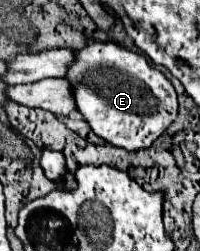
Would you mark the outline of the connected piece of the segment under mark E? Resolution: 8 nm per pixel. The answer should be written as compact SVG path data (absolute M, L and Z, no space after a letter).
M90 41L88 47L74 51L76 61L72 63L66 79L74 85L76 91L76 105L80 107L82 117L88 121L92 131L106 139L108 143L116 147L124 147L128 151L150 147L152 141L156 141L176 119L178 115L178 99L172 83L158 71L148 65L148 59L144 55L132 53L130 49L124 49L112 41Z

